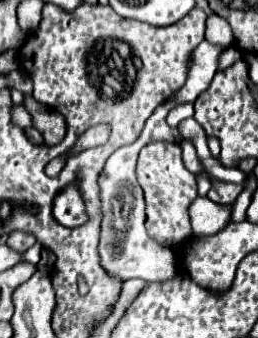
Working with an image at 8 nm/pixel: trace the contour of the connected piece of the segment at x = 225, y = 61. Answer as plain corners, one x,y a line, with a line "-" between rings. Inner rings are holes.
230,47
229,49
223,51
219,57
219,67
218,71
224,70
231,66
236,60
242,58
242,54
237,52
237,49

